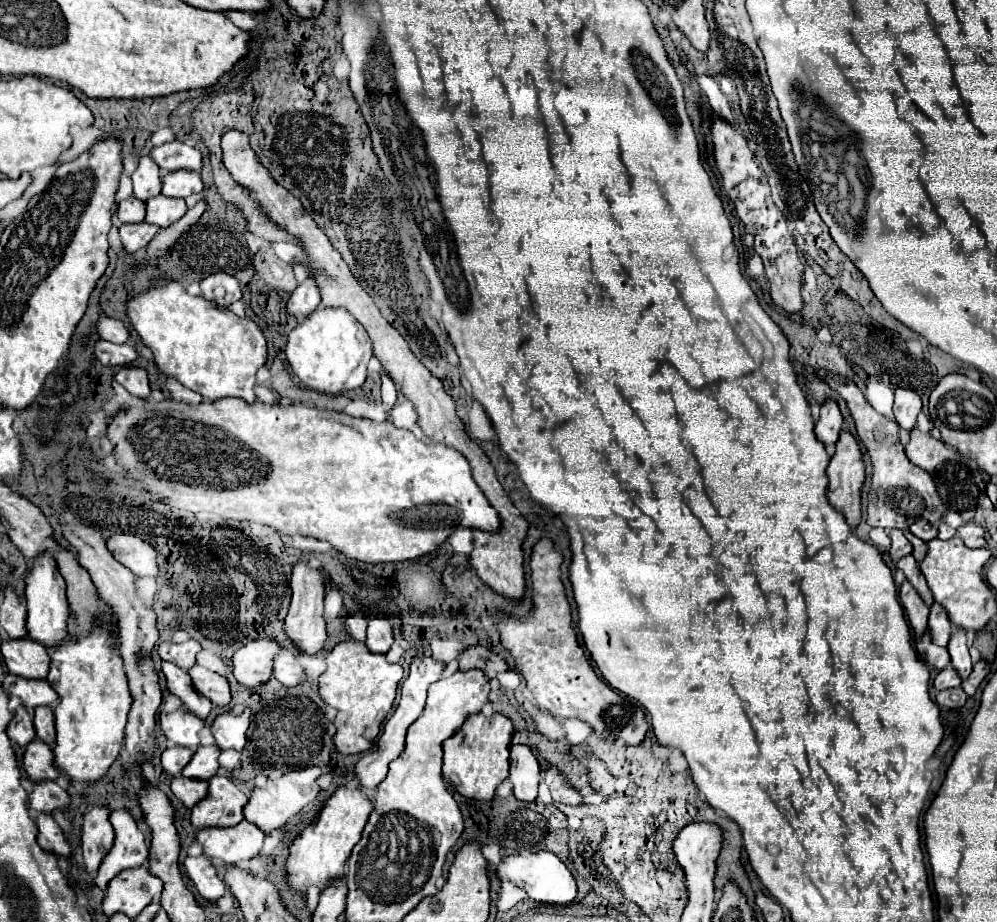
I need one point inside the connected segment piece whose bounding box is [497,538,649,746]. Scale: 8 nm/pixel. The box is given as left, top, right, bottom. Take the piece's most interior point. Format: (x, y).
(544, 645)

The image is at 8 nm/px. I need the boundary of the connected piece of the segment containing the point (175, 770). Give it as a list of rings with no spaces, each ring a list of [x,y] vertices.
[[[173,746],[173,748],[167,748],[163,754],[161,754],[161,764],[165,768],[165,772],[169,774],[179,774],[193,758],[193,750],[191,748],[183,748],[183,746]]]

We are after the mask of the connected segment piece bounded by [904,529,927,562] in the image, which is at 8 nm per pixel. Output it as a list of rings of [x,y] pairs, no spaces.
[[[908,529],[904,531],[904,536],[913,546],[913,556],[915,556],[915,560],[921,562],[921,560],[925,558],[925,554],[927,554],[927,544],[923,542],[923,540],[919,540],[919,538],[914,536]]]

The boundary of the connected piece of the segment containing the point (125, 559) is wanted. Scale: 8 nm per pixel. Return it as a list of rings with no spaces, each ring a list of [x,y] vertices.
[[[119,534],[113,536],[107,546],[115,554],[115,558],[135,576],[157,576],[157,552],[145,540],[129,534]]]

